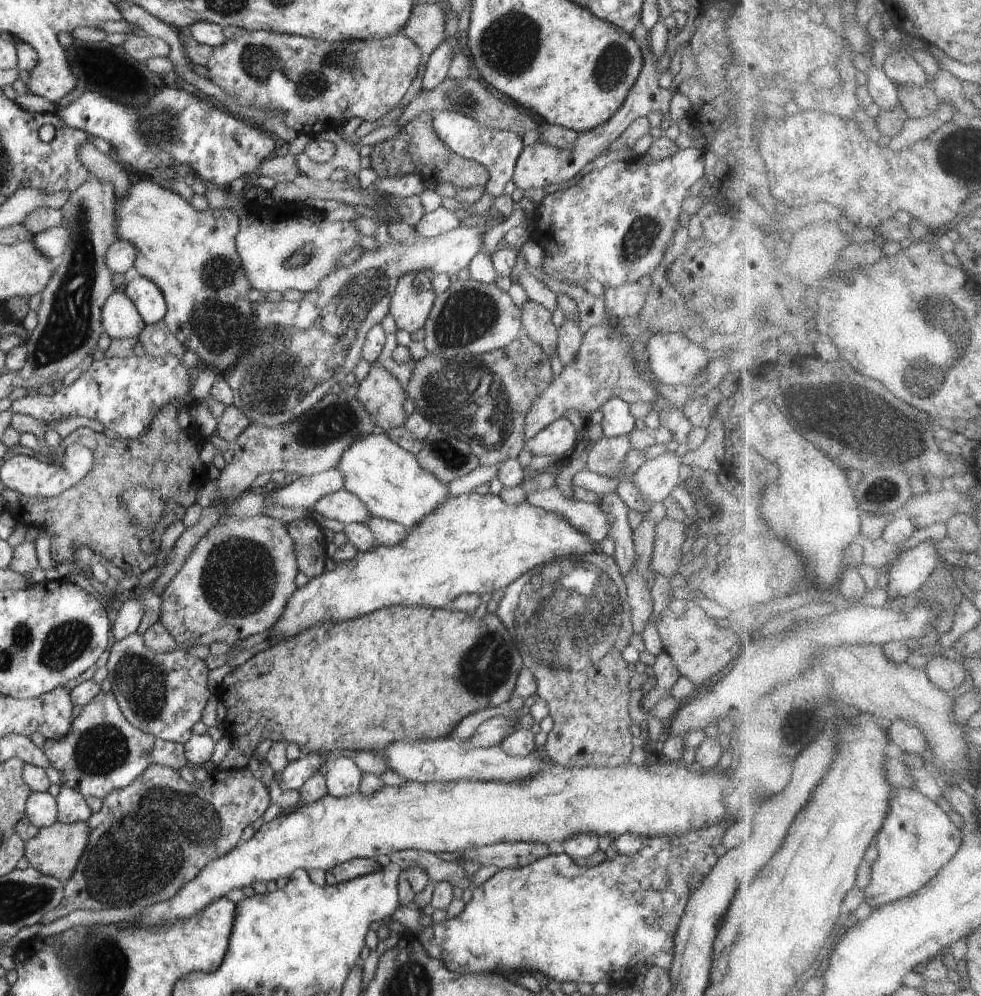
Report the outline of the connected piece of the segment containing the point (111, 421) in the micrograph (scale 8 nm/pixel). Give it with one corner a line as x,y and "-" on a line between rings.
166,352
165,355
137,355
122,357
104,357
102,360
94,360
91,366
69,386
58,385
55,397
36,394
25,395
12,401
10,411
13,413
30,414
41,421
59,421
69,416
84,416
98,421
105,427
106,433
124,440
134,440
146,434
154,416
162,406
175,404
178,410
187,406
184,396
190,395
190,374
188,369
174,354

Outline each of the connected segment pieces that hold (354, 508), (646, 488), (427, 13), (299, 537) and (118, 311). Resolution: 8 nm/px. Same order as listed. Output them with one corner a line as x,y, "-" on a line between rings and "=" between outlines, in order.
340,489
320,498
313,506
313,510
322,514
324,518
338,520
343,524
370,520
371,514
360,498
=
674,452
665,453
638,466
631,481
642,496
660,503
680,483
681,466
682,457
=
439,3
415,4
401,33
422,51
422,66
444,38
445,11
=
306,516
286,524
286,530
294,542
298,572
302,572
309,579
324,574
327,556
322,527
=
117,289
104,303
101,314
103,332
110,338
138,338
146,325
125,292

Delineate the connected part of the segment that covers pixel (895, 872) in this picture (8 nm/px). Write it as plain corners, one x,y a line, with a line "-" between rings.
897,787
890,816
878,836
880,858
873,862
872,880
865,889
867,903
875,909
920,892
960,852
963,828
924,792
914,787

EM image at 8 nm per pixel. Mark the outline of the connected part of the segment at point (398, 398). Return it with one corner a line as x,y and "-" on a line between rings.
376,362
368,376
358,383
358,390
353,395
358,402
362,402
364,410
384,433
406,422
408,415
404,410
404,400
407,397
405,385
398,382
387,370

